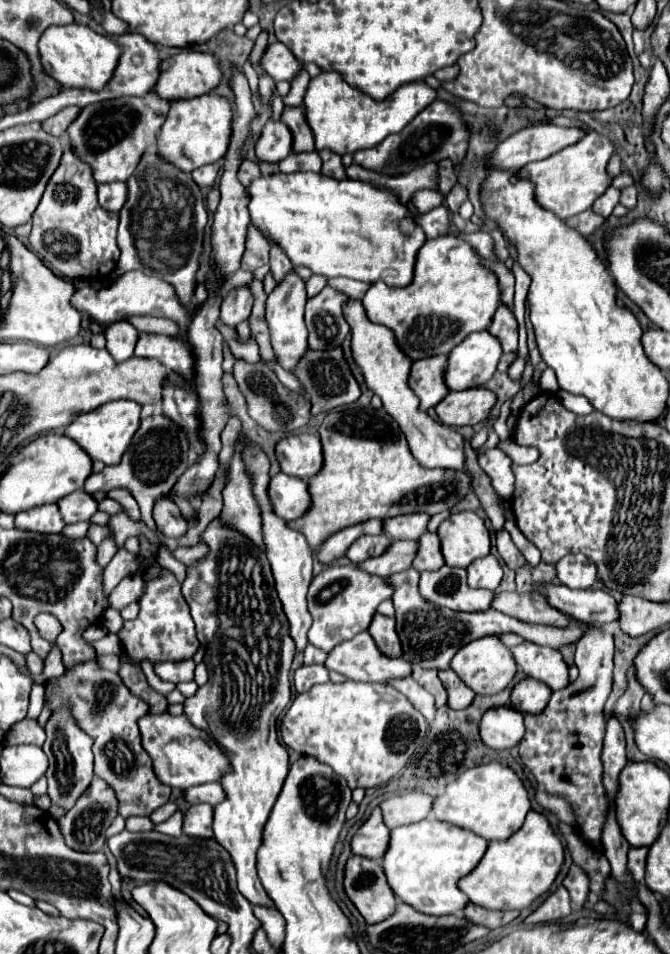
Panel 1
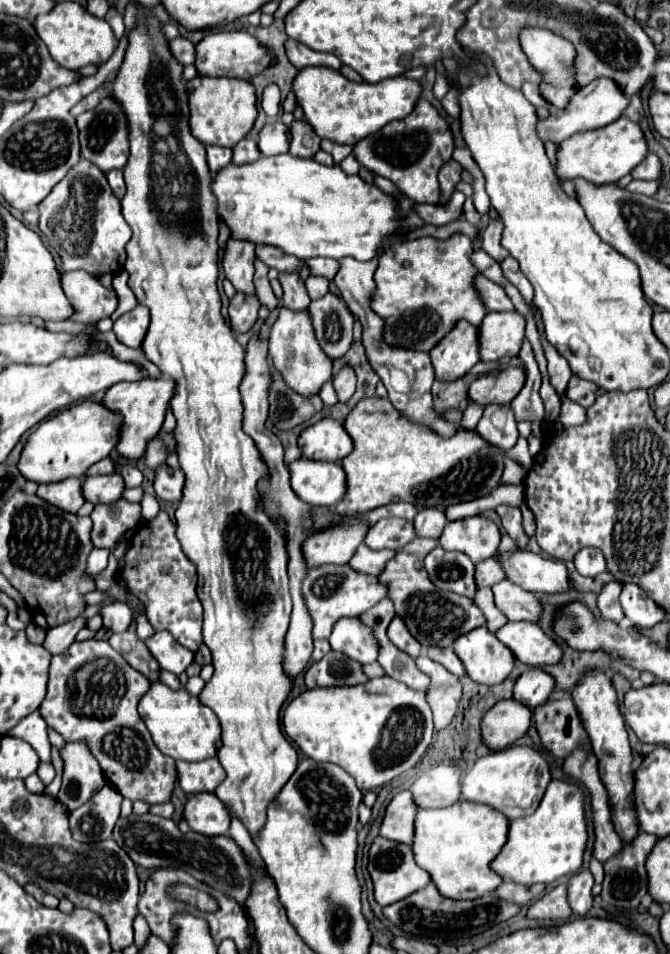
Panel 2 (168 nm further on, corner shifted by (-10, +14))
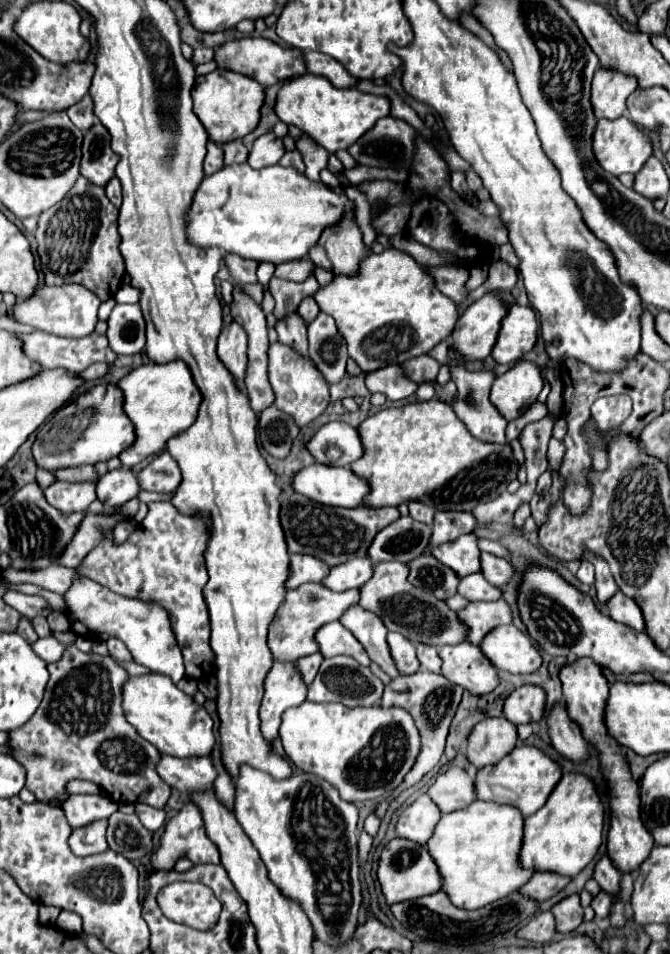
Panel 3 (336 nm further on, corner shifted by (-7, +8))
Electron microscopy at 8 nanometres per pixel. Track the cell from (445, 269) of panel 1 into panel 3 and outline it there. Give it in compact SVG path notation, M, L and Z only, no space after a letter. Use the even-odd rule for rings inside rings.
M389 248L381 254L371 254L361 262L361 270L357 276L335 276L333 282L315 292L315 300L323 312L335 318L347 346L349 356L357 360L363 372L373 372L383 368L385 364L403 364L409 358L427 354L433 346L451 336L453 326L457 322L459 310L457 304L437 290L429 272L417 264L409 254Z

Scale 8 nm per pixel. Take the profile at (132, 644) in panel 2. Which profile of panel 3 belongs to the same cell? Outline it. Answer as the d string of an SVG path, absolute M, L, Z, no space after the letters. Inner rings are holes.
M109 640L107 642L107 648L109 648L109 656L117 662L129 662L131 660L131 654L129 650L125 648L125 644L121 644L119 640Z

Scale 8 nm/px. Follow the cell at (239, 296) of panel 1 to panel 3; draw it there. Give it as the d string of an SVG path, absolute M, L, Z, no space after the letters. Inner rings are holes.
M235 320L221 332L217 342L217 354L231 370L237 384L243 388L243 376L247 366L247 336L245 328L241 328L241 324L237 324Z

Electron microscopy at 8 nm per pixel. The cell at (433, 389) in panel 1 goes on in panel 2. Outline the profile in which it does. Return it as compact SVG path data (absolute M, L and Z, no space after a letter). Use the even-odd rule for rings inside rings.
M460 320L448 336L444 336L436 350L430 352L436 366L436 380L450 382L462 378L478 360L478 326L468 320Z

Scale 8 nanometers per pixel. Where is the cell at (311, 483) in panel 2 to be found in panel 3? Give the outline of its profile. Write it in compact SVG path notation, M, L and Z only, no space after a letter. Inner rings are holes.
M311 464L295 474L293 490L327 506L357 508L369 492L369 486L355 476L349 466L335 468L327 464Z

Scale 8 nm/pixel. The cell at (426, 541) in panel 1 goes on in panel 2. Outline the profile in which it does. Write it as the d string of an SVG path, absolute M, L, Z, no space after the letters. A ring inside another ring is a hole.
M424 508L416 514L414 524L418 538L440 538L446 526L446 516L438 508Z

